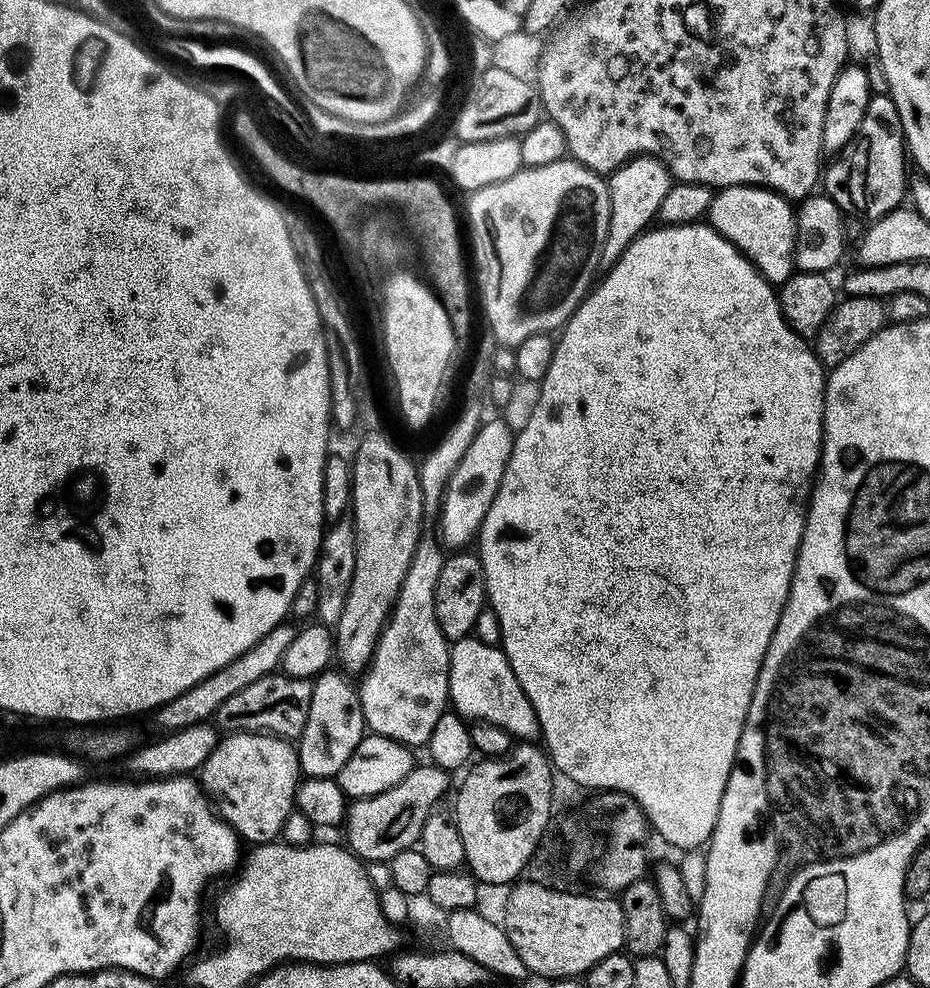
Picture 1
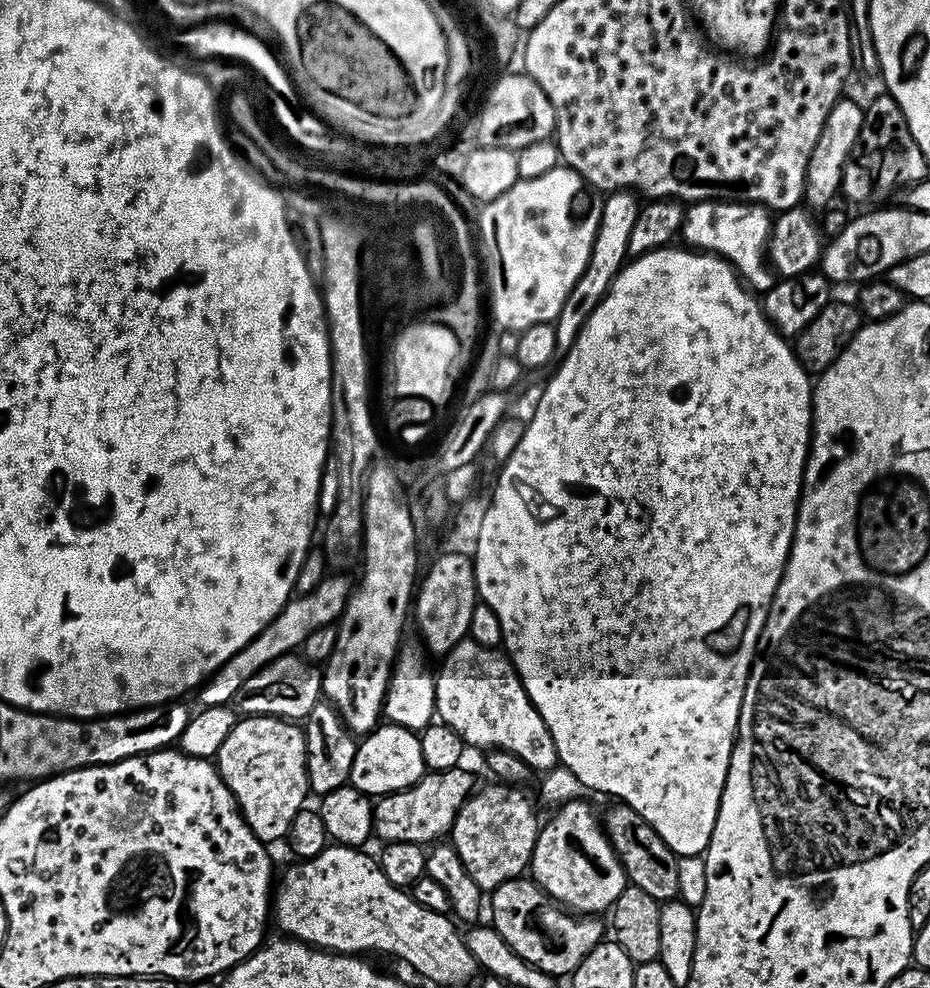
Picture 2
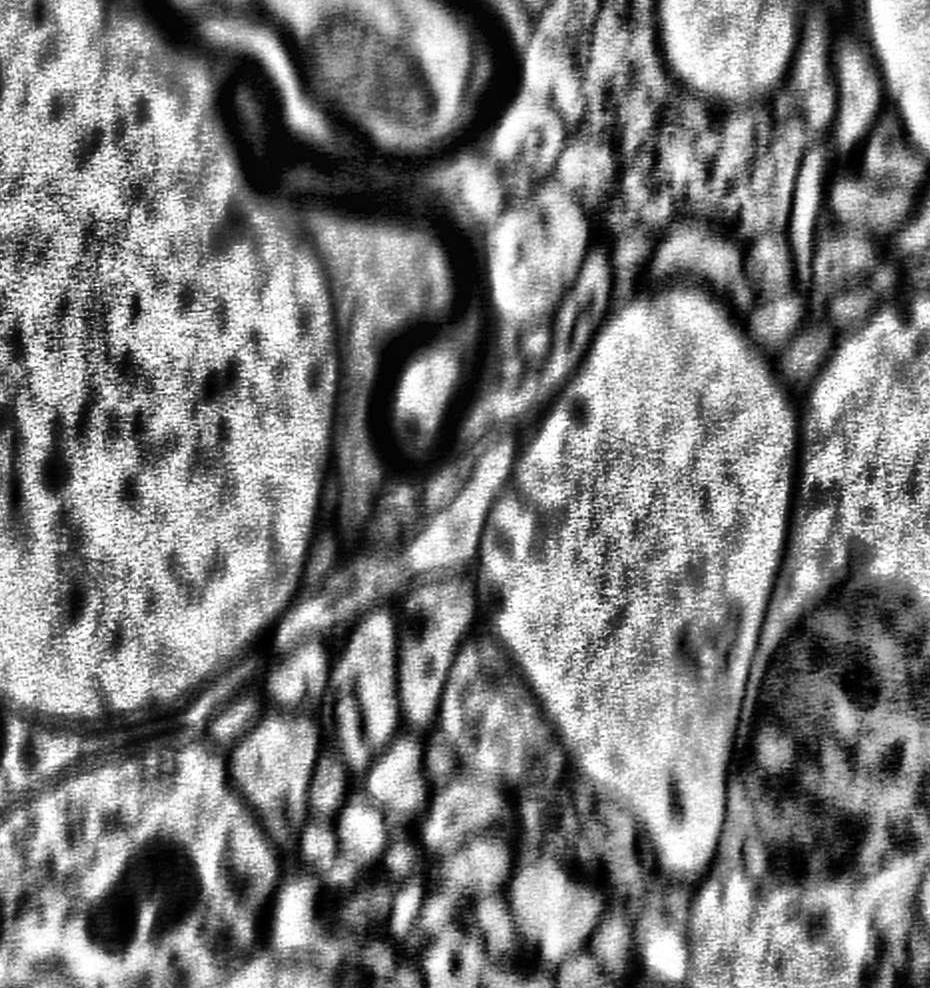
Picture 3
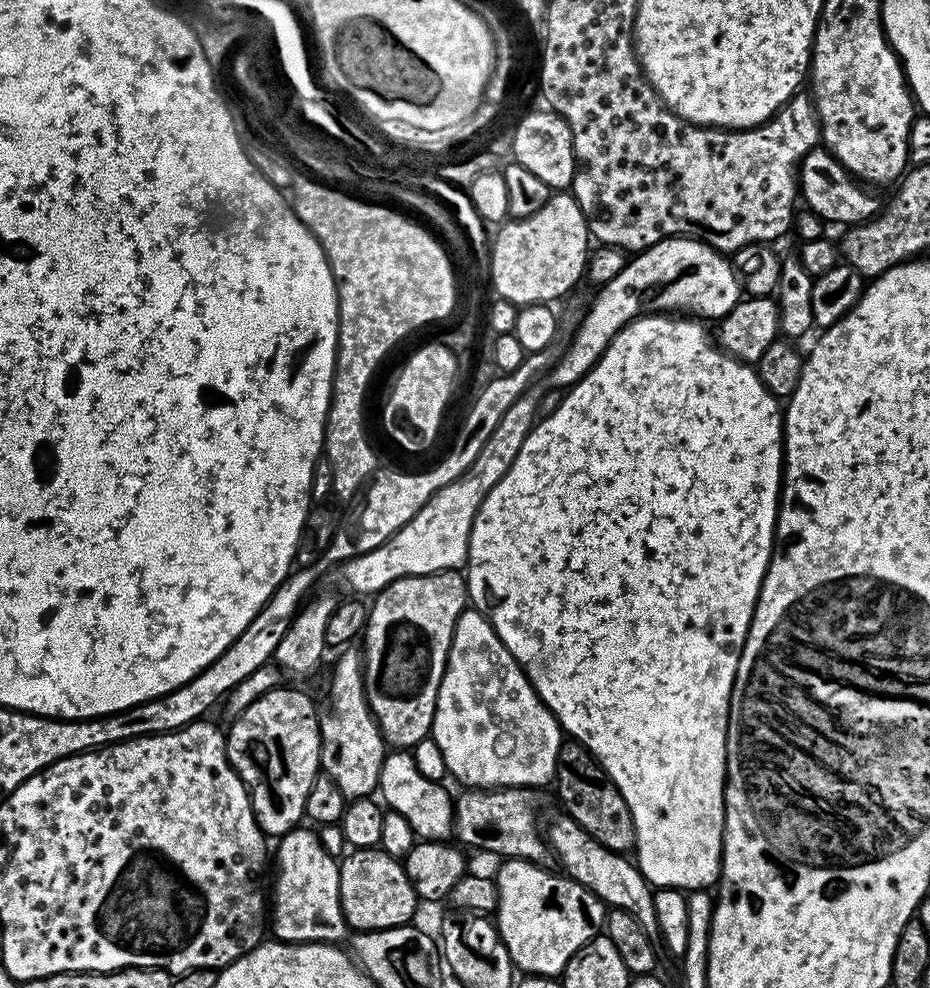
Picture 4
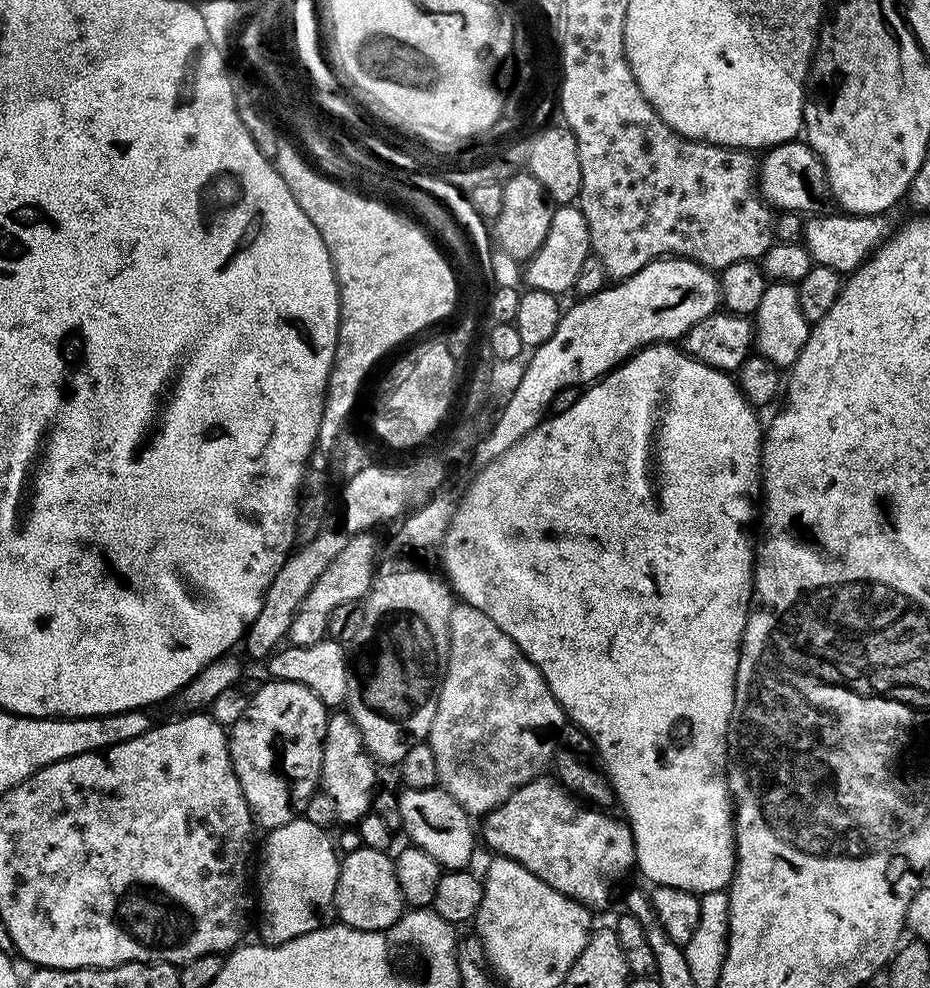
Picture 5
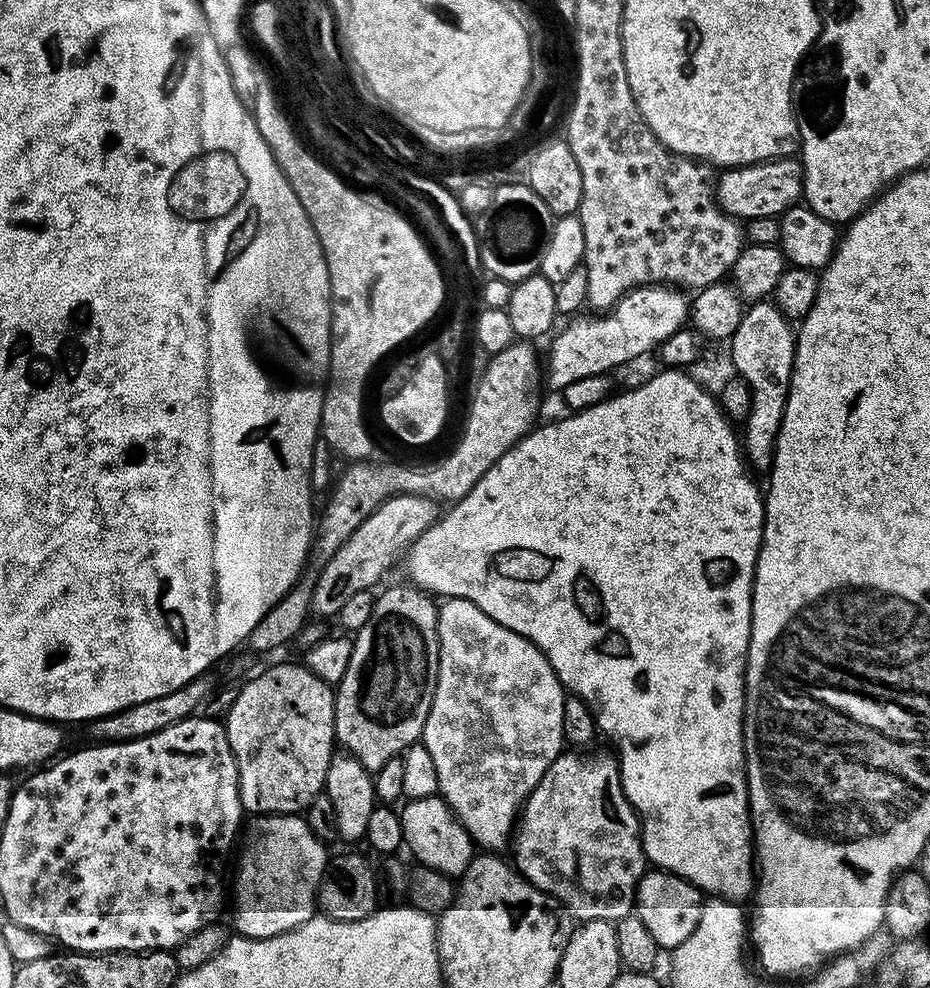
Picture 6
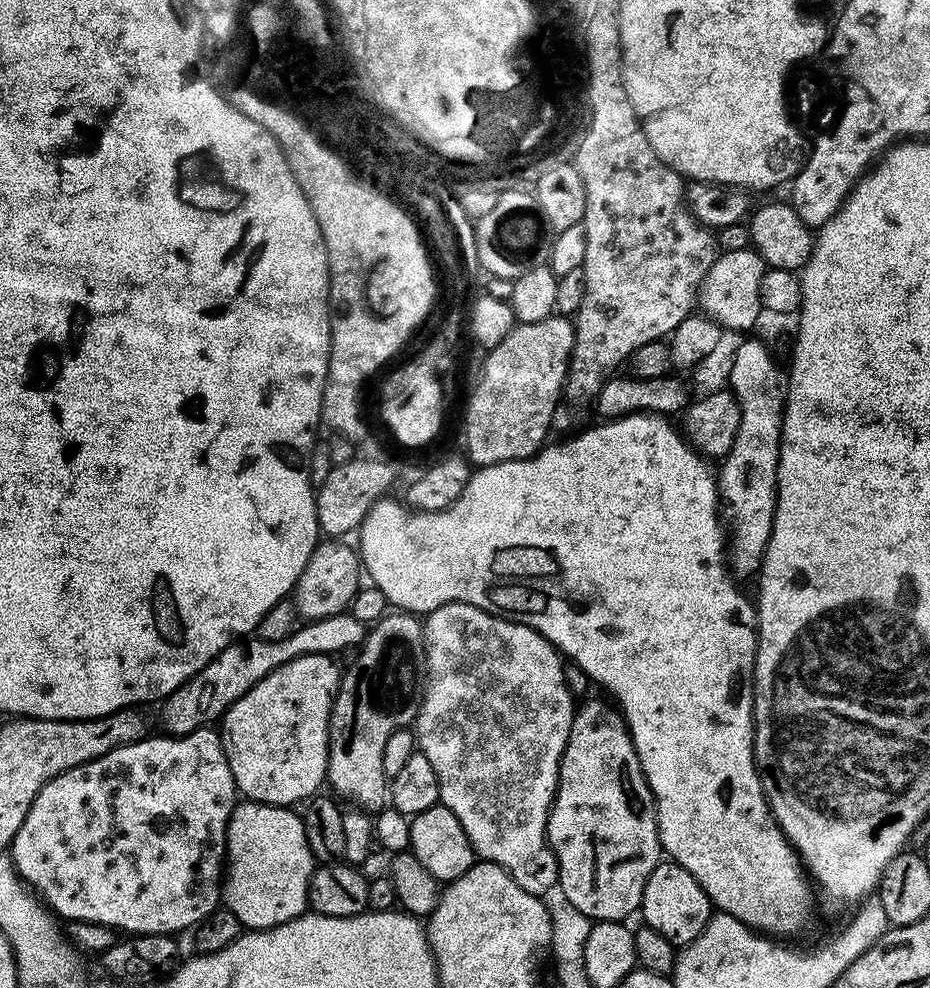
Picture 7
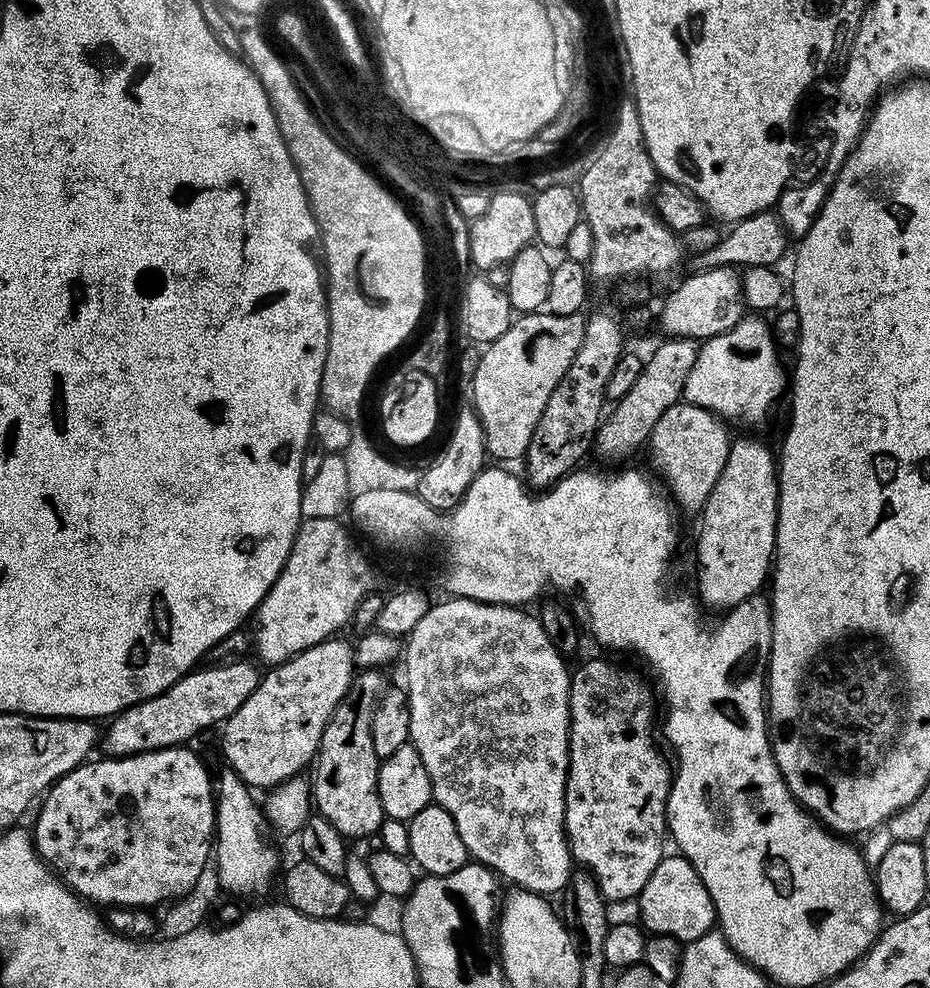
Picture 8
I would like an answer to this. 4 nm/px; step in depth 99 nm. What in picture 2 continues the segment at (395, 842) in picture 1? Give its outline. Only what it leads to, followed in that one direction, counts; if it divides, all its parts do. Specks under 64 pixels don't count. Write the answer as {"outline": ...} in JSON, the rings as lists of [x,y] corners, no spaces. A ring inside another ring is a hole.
{"outline":[[[464,766],[447,768],[444,772],[425,771],[424,777],[418,783],[411,784],[410,787],[404,788],[401,792],[389,792],[388,795],[381,796],[375,801],[372,809],[372,826],[375,835],[377,837],[380,835],[381,841],[384,842],[401,840],[402,842],[414,842],[421,846],[431,845],[451,833],[452,828],[456,825],[460,807],[464,805],[465,800],[472,795],[473,791],[472,776],[464,769]]]}

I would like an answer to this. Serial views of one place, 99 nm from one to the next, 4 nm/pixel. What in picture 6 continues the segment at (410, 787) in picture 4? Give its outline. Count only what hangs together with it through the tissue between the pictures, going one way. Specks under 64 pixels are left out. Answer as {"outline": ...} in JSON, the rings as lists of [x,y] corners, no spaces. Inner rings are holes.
{"outline":[[[434,795],[408,800],[405,805],[405,808],[399,809],[399,814],[407,851],[412,851],[425,868],[433,868],[453,878],[463,877],[472,862],[474,841],[456,819],[448,803],[439,795]]]}

